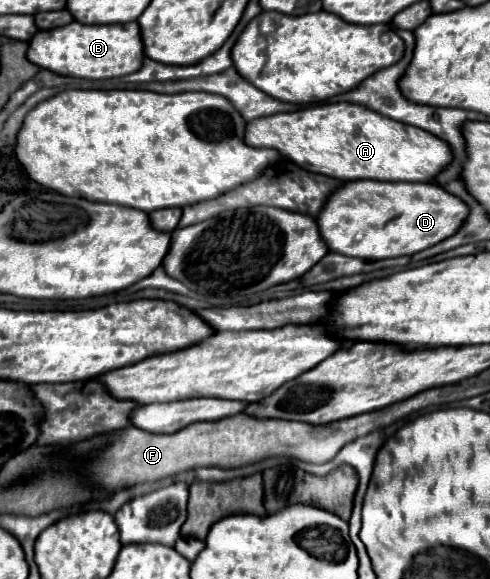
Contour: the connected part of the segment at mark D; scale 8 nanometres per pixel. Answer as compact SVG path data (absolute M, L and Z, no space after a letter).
M352 180L336 188L316 222L330 252L362 260L398 258L422 252L452 236L468 214L468 206L436 184Z

